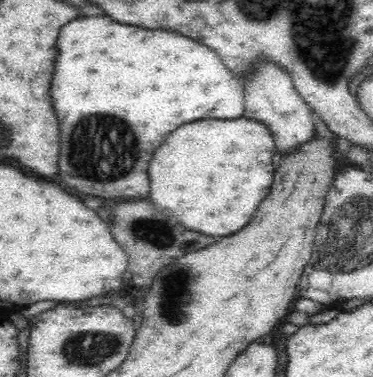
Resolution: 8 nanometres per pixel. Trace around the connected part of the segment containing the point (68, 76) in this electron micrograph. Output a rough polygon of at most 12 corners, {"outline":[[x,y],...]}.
{"outline":[[107,16],[59,32],[59,176],[147,199],[167,134],[243,117],[207,46]]}

